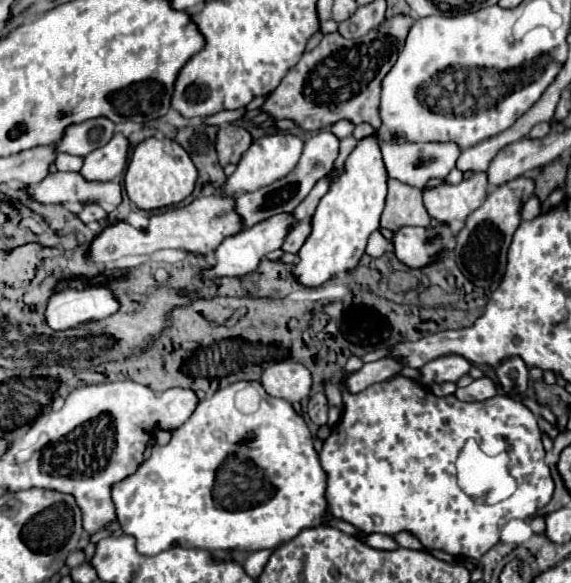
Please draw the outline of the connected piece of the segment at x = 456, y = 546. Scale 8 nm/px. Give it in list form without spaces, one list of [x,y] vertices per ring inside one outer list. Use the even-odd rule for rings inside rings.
[[[347,375],[339,381],[343,415],[331,429],[331,435],[323,441],[323,449],[319,453],[321,465],[327,473],[327,503],[335,517],[365,533],[385,533],[393,537],[407,531],[427,549],[441,549],[451,555],[479,561],[481,555],[499,541],[499,529],[509,519],[531,519],[551,501],[555,483],[549,465],[545,463],[541,429],[537,425],[537,417],[521,401],[507,395],[475,403],[459,401],[455,395],[437,397],[429,387],[403,375],[373,383],[359,393],[347,391],[345,383]],[[469,437],[475,437],[479,445],[487,445],[489,453],[509,453],[513,477],[517,477],[517,493],[513,493],[513,497],[499,501],[497,505],[473,505],[473,501],[461,493],[455,477],[455,459]]]

